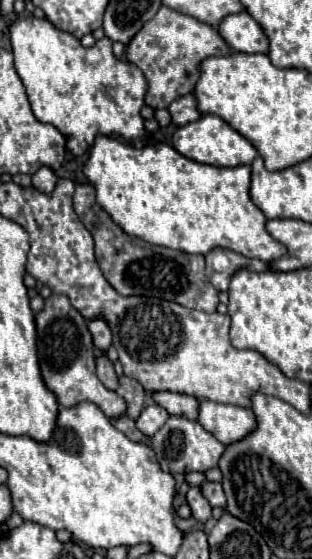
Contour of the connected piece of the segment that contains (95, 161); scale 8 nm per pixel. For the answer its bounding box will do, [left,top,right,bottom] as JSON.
[84,135,288,263]

